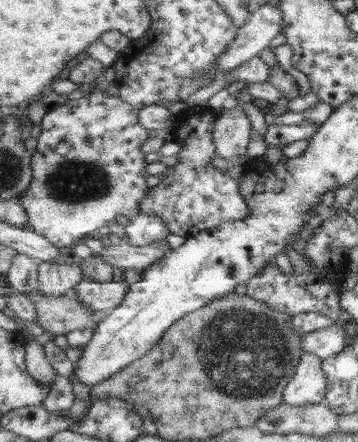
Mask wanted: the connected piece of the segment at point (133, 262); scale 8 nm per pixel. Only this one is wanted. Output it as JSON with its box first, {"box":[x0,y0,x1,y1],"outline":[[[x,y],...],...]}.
{"box":[97,239,173,270],"outline":[[[167,239],[152,241],[143,246],[135,246],[129,241],[123,241],[118,245],[104,241],[103,250],[100,250],[97,256],[105,258],[113,267],[145,270],[173,250]]]}

